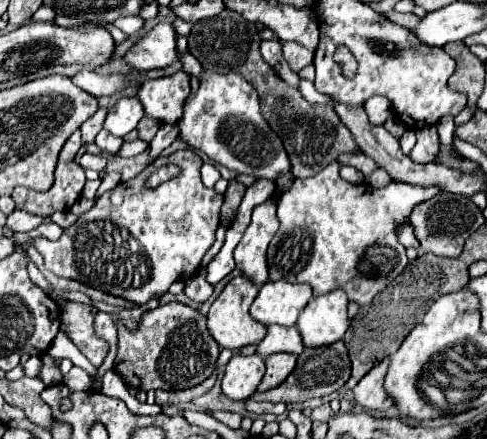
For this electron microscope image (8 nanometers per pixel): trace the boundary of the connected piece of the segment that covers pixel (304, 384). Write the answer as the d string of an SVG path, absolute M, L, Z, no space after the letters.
M339 340L331 346L323 346L323 348L305 348L303 354L299 354L297 358L297 366L295 370L289 374L289 378L267 392L255 392L251 396L251 400L267 400L267 402L303 402L309 398L317 398L317 396L325 396L325 394L333 394L335 390L343 388L347 378L351 376L351 360L347 356L347 348L345 344Z

